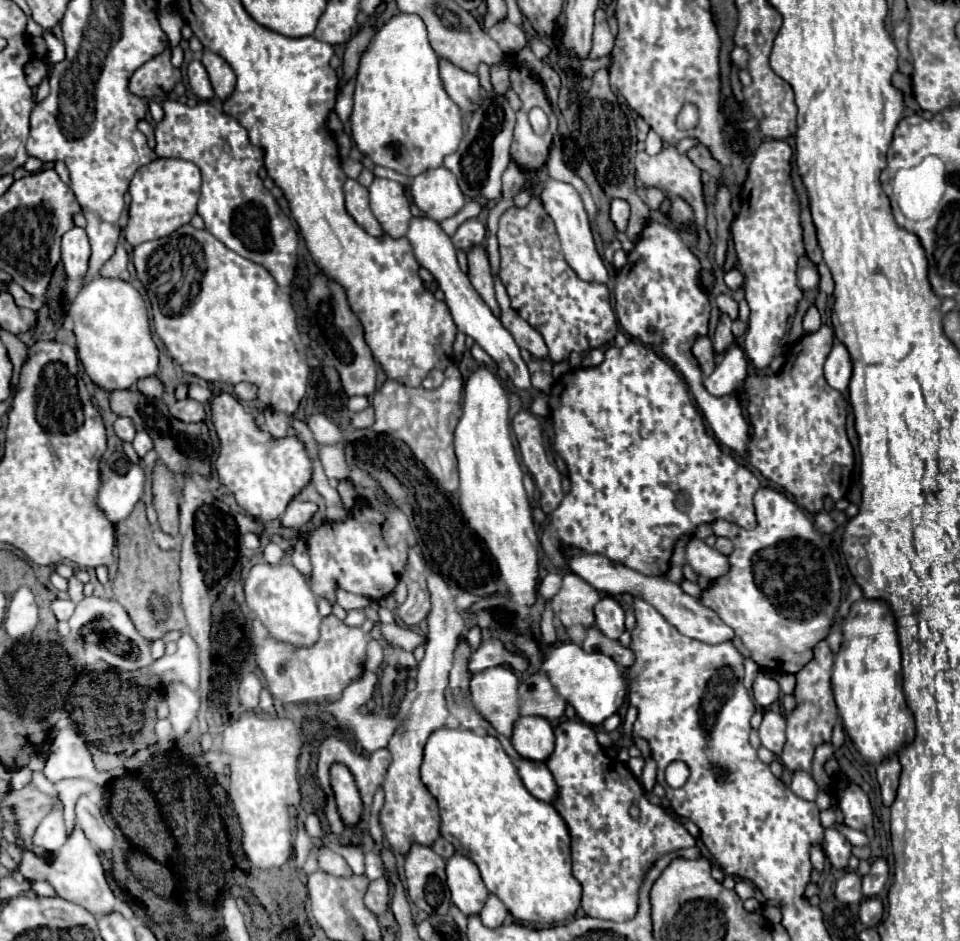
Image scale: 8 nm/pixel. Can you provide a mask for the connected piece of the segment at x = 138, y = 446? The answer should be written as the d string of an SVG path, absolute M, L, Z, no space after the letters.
M138 430L138 432L136 432L136 438L132 440L132 446L134 446L136 454L142 458L148 450L152 450L152 438L148 436L146 430Z

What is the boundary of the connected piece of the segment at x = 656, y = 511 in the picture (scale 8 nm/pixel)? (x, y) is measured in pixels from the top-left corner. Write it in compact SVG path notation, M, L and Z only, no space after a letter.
M630 340L624 348L612 346L612 348L606 350L606 358L604 358L604 362L600 366L570 370L558 382L554 382L554 386L550 390L550 414L552 414L554 432L556 432L554 448L564 458L566 466L568 466L570 482L572 482L572 490L564 496L560 506L548 516L548 524L546 524L544 534L542 534L542 548L544 548L544 552L548 554L548 558L552 560L554 566L566 568L564 556L558 550L558 546L564 542L564 544L576 546L576 548L580 548L584 552L590 552L590 554L604 554L610 560L620 562L620 564L624 564L624 566L628 566L628 568L632 568L636 572L662 576L662 574L668 572L668 562L670 562L670 556L672 556L672 550L674 550L674 542L680 538L680 534L694 532L700 524L714 522L718 518L726 518L728 522L734 522L734 524L738 524L742 528L756 526L752 496L760 488L758 478L746 466L738 464L730 454L724 454L720 450L718 442L706 434L702 416L698 414L698 410L694 408L694 404L690 400L688 386L686 386L684 378L668 362L664 362L654 350L642 346L638 340Z

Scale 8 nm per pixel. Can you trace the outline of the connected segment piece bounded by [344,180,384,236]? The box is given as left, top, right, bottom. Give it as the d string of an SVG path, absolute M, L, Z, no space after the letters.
M346 180L344 196L346 196L346 210L356 220L356 224L362 226L372 236L382 236L384 230L380 222L374 218L368 204L368 190L360 186L356 180Z

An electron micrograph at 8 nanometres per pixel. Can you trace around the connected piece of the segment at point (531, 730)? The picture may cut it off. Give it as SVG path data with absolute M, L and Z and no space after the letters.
M522 716L510 740L524 760L546 762L554 750L554 730L550 722L540 716Z

